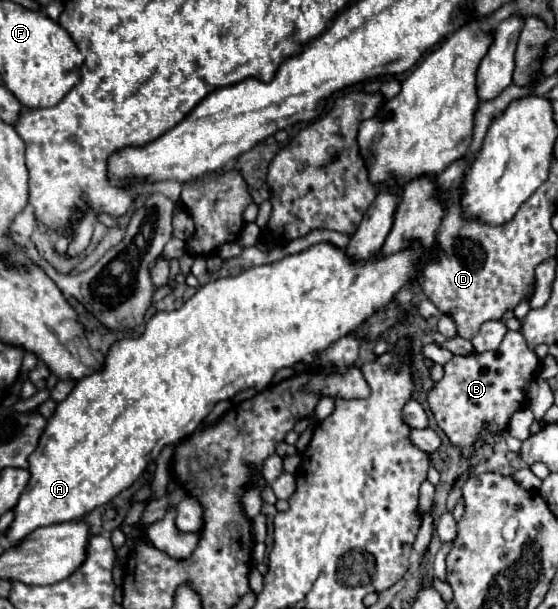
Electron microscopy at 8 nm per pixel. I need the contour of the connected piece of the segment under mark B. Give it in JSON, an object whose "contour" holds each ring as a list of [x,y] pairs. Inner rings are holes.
{"contour":[[[516,330],[506,332],[506,336],[502,338],[496,352],[472,352],[472,354],[466,354],[466,356],[454,356],[450,362],[444,364],[442,380],[436,382],[432,386],[432,390],[428,392],[428,406],[434,414],[438,428],[450,438],[454,448],[462,450],[462,456],[470,458],[474,454],[474,444],[478,440],[482,440],[484,430],[498,434],[498,432],[504,432],[508,428],[510,416],[516,410],[526,406],[526,392],[524,390],[526,390],[526,384],[532,378],[536,378],[538,364],[540,364],[540,358],[536,356],[534,350],[528,348],[524,336]]]}

